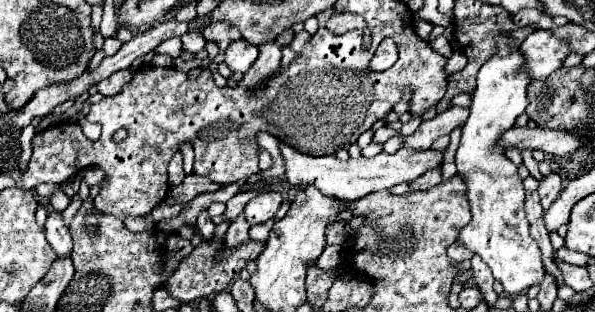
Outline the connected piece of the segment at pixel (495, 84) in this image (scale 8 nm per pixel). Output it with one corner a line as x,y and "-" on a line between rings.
510,34
498,36
498,52
480,68
478,86
474,90
470,118
462,126
462,140
456,152
458,174
468,186
468,200
472,220
462,228
460,242
490,266
494,278
502,282
508,294
520,294
544,278
542,254
536,240
530,236
530,224
524,210
526,190
518,176
518,168
500,152
498,138
514,126
518,114
528,106
526,88
530,74
520,48
512,50
514,38

